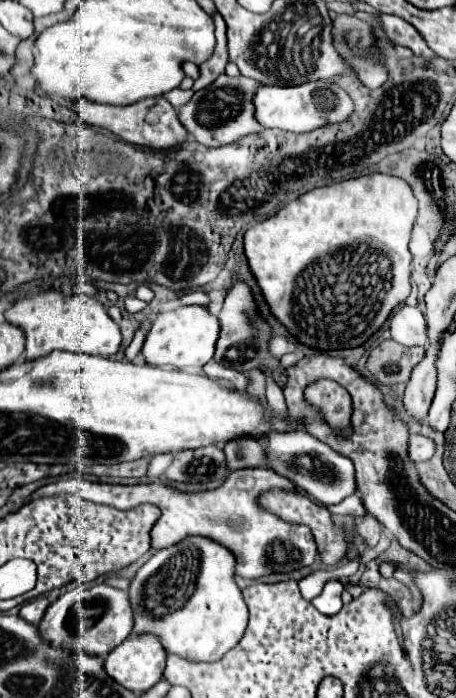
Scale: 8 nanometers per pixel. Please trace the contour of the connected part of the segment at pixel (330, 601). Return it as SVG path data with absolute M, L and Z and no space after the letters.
M329 580L329 582L325 582L321 594L311 600L311 604L323 614L337 614L343 606L343 602L341 602L343 590L345 590L345 586L341 580Z

